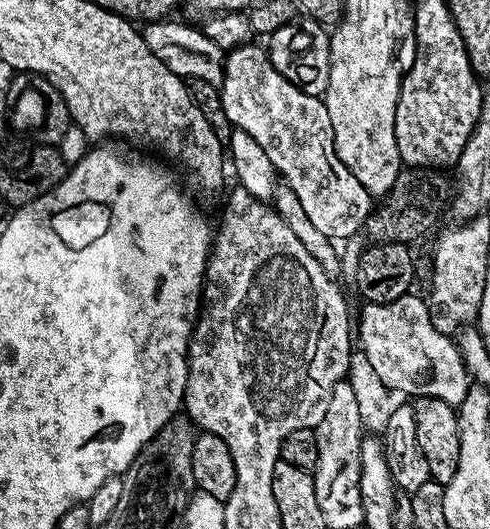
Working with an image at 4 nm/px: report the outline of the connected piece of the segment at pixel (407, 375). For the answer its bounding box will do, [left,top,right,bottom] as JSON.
[355,294,471,406]

